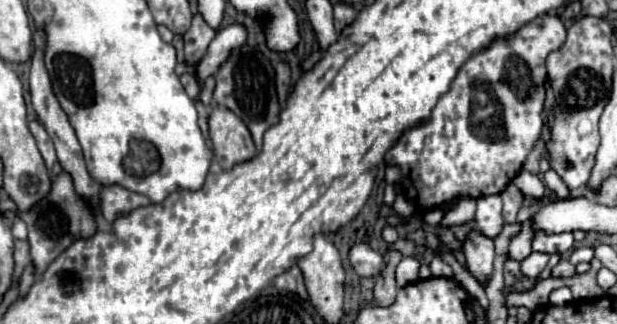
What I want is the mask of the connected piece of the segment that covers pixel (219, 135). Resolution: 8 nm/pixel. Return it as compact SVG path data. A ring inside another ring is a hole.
M215 106L209 114L209 136L215 160L223 170L229 170L257 154L251 132L243 120L223 106Z

